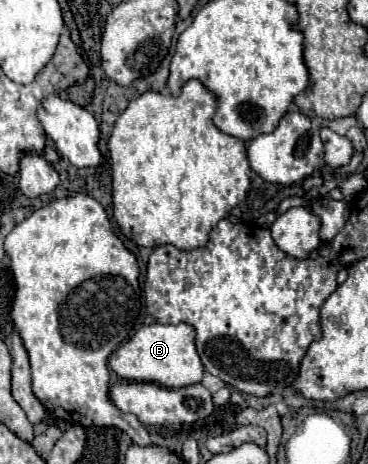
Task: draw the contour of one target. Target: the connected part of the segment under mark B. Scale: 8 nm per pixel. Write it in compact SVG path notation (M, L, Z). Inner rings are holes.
M187 323L143 325L109 357L109 369L129 381L147 381L171 389L195 385L203 379L205 373L205 367L195 349L195 329Z

